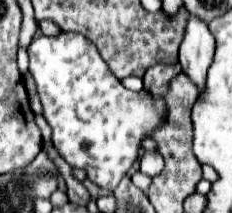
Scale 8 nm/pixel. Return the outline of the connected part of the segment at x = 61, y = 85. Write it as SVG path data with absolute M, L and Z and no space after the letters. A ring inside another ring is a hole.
M61 32L57 36L35 38L29 46L29 70L37 82L39 98L43 104L43 116L53 128L53 146L59 156L67 160L73 168L85 170L87 178L99 188L115 190L121 178L139 160L141 142L149 138L153 130L163 126L163 118L167 114L165 98L147 90L127 90L103 62L93 42L79 32Z

